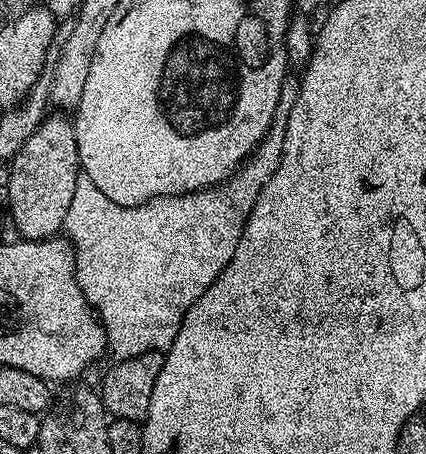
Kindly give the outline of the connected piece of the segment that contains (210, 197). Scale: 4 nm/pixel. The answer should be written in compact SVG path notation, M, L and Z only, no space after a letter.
M300 75L283 78L269 135L228 180L200 192L156 196L147 208L159 214L145 214L144 205L124 208L124 203L107 198L89 176L78 175L63 232L77 254L79 286L105 328L108 351L114 352L117 360L167 350L175 342L187 310L235 258L243 226L263 186L281 165L287 118L300 89Z

